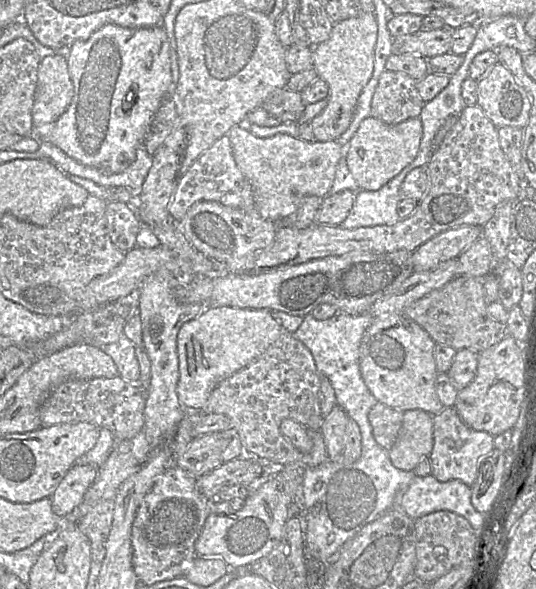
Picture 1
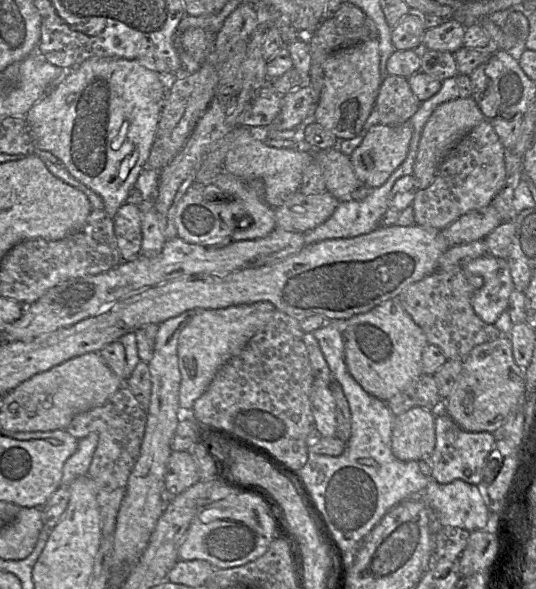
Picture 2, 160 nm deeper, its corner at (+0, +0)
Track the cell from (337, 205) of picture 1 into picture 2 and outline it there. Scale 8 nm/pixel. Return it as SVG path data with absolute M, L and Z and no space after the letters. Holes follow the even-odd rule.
M298 190L275 209L277 227L307 233L328 220L339 204L328 191L304 195Z

